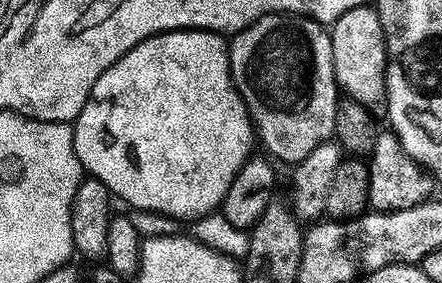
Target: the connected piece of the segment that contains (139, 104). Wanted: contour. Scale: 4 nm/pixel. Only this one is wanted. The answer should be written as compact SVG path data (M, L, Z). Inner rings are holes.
M174 29L171 33L157 33L154 37L144 39L136 47L132 47L132 51L116 59L116 63L112 63L112 67L108 67L108 71L104 71L104 75L96 79L96 87L92 87L88 103L84 103L80 115L72 124L76 155L89 176L104 183L110 194L117 200L119 197L124 204L131 205L131 210L159 213L171 217L176 223L197 221L199 217L206 217L209 213L215 212L221 206L228 187L232 187L232 179L236 179L240 167L244 167L244 163L250 160L256 149L254 122L250 120L250 111L244 99L238 94L230 74L230 50L227 38L221 33L210 33L206 29Z

